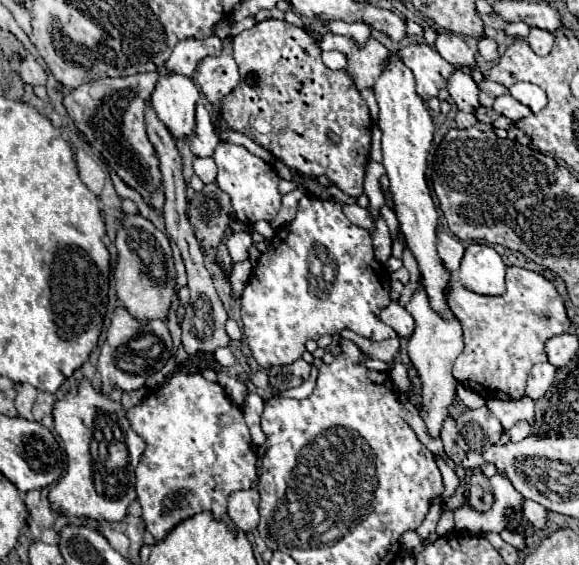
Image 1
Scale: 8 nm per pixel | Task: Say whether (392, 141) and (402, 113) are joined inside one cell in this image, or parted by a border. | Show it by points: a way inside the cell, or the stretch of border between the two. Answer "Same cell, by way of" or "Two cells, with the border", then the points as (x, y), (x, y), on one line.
Same cell, by way of (402, 129)

